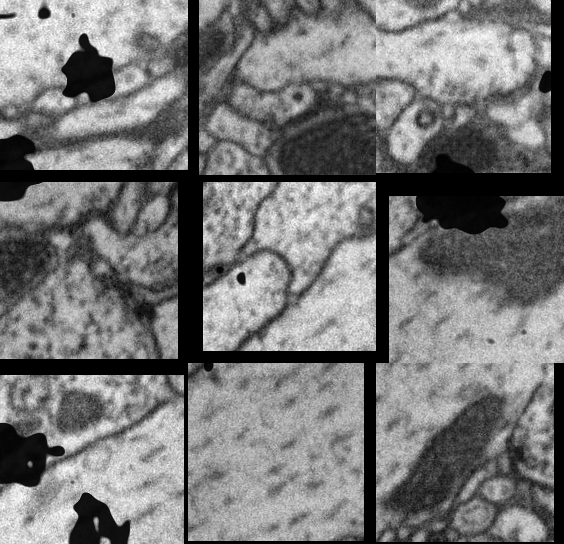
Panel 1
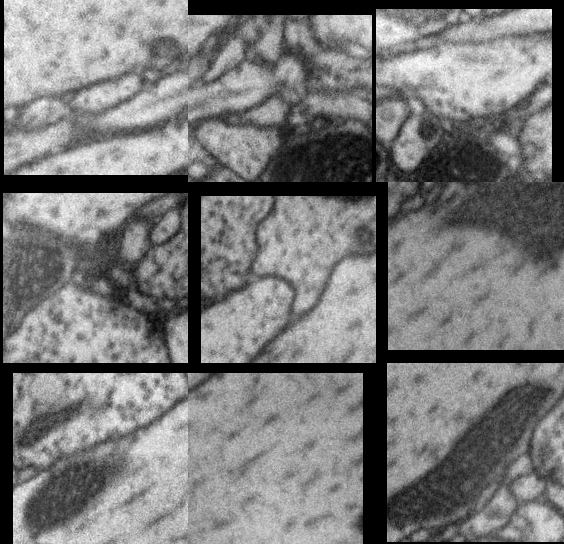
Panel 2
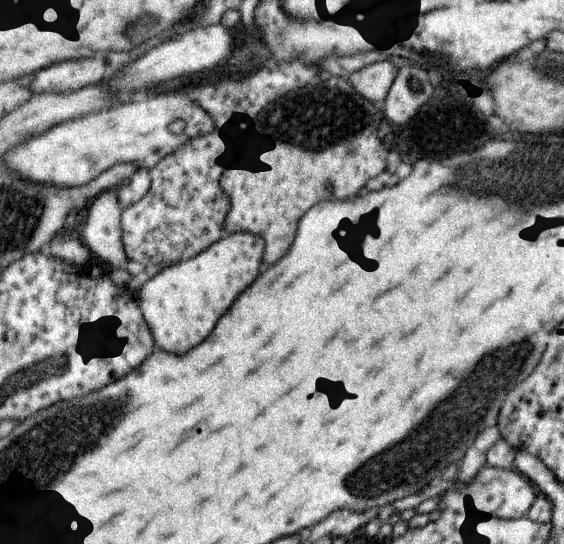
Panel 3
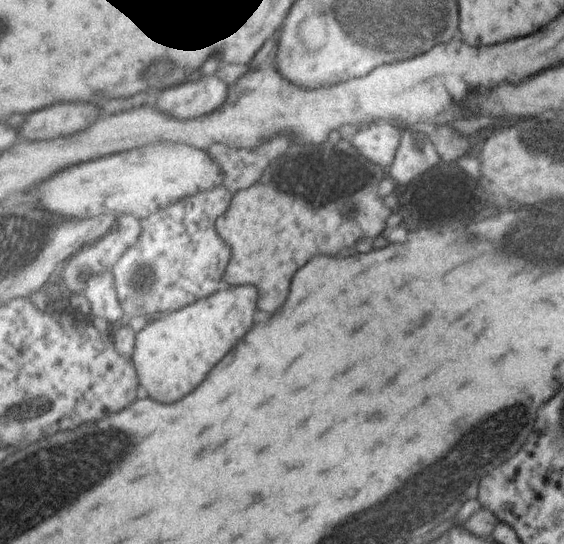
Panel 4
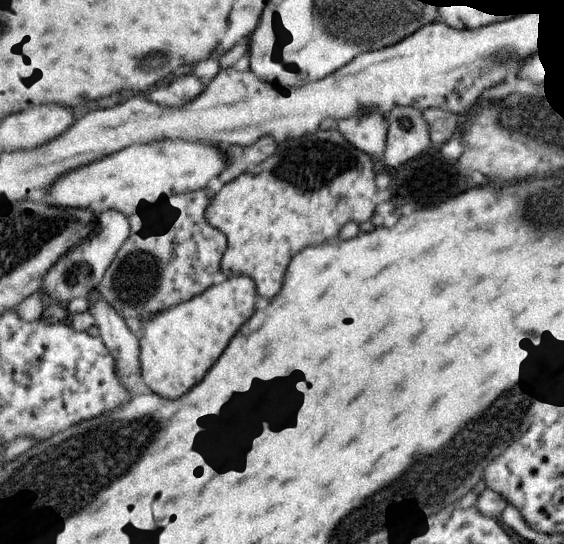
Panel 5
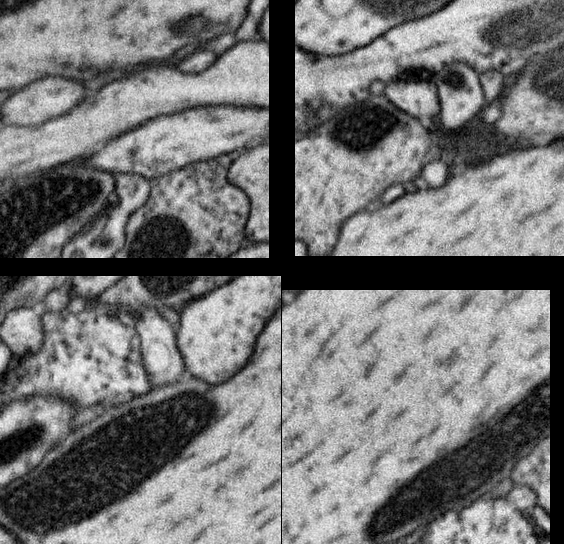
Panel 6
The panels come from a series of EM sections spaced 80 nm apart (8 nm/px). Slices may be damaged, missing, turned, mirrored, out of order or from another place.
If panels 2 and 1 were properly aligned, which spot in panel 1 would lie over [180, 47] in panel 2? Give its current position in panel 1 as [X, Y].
[176, 42]

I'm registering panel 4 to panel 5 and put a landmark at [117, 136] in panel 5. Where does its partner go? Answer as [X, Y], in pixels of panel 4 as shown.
[130, 137]

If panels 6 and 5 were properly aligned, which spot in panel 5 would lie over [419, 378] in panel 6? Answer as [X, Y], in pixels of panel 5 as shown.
[397, 380]

